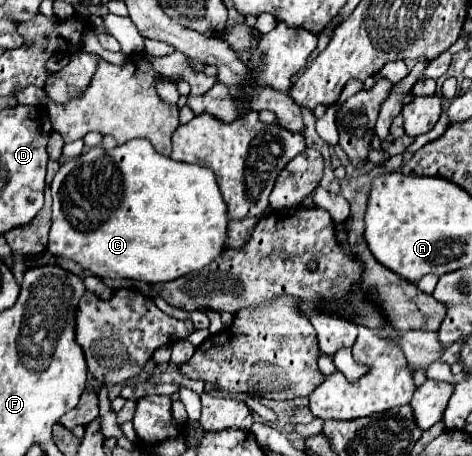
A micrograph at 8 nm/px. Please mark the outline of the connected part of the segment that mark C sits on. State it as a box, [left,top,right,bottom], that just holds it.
[51,138,227,284]

